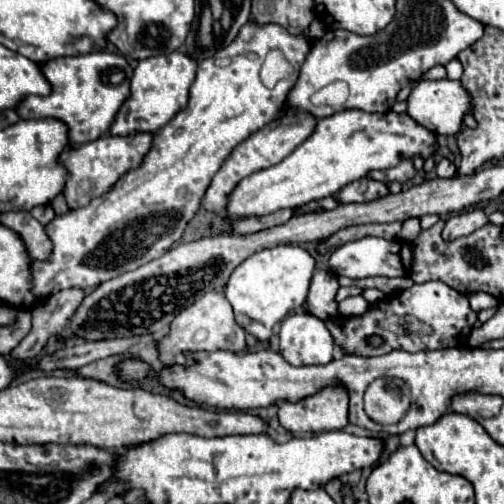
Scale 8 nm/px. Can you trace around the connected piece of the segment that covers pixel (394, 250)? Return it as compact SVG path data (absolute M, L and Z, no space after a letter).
M379 237L359 239L337 247L329 257L333 275L345 275L349 279L365 277L403 277L405 265L401 259L403 245L399 241L385 241Z

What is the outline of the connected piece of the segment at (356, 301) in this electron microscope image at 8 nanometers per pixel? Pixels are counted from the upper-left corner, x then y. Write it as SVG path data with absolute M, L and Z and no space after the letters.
M347 297L339 303L339 313L347 315L363 315L369 309L369 303L365 301L365 297Z

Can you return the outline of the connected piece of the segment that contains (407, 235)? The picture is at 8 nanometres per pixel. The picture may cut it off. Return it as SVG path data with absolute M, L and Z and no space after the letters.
M407 219L403 223L403 231L401 231L401 239L407 241L407 243L413 243L421 233L421 227L419 227L419 219Z

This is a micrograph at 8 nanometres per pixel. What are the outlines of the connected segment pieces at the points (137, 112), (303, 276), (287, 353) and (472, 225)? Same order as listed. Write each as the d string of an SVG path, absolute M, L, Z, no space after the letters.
M177 51L139 61L131 77L131 95L123 101L121 109L117 111L115 121L109 127L109 135L127 137L135 133L159 131L169 119L175 117L177 111L185 109L187 99L189 99L189 87L195 79L195 69L197 69L197 63Z
M277 245L253 253L231 271L225 285L225 297L233 307L235 321L245 333L267 343L273 335L273 327L305 303L313 271L315 259L299 245Z
M307 311L289 315L281 323L279 339L281 355L291 365L325 365L333 359L335 341L327 325Z
M471 209L471 211L463 211L459 215L451 215L449 221L445 223L443 239L451 241L451 239L463 237L463 235L469 235L475 229L483 227L487 221L489 221L489 217L485 215L483 209Z

